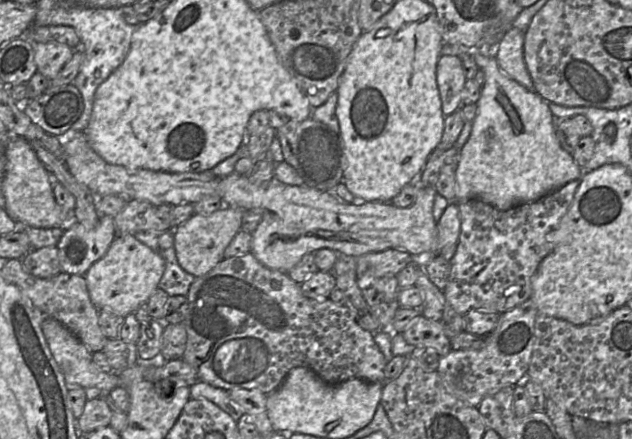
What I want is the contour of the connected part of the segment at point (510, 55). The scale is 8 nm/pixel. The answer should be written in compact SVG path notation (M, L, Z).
M512 26L499 44L496 59L507 76L528 90L534 90L533 80L524 60L524 39L525 32Z

